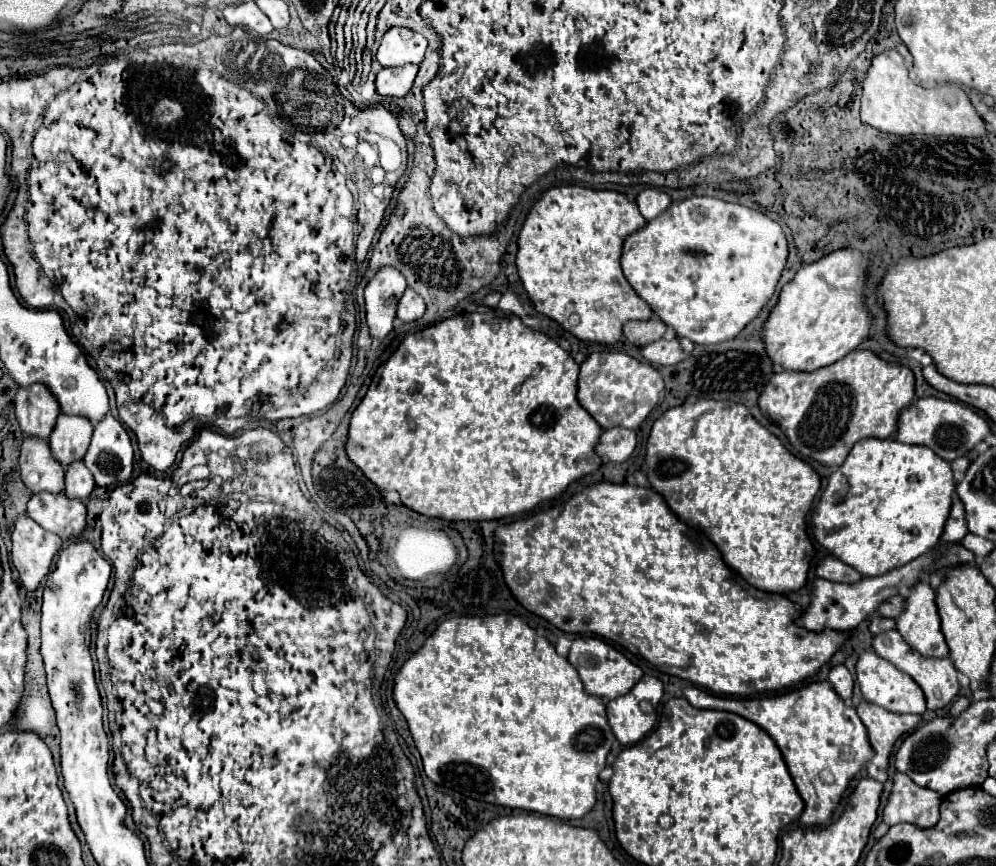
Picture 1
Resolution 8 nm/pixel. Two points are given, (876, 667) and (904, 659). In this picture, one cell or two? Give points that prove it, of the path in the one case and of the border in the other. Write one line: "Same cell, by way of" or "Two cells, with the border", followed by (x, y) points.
Two cells, with the border (873, 650), (878, 656), (896, 666), (898, 670), (909, 674), (918, 683), (918, 686), (920, 686), (925, 694), (927, 709)

